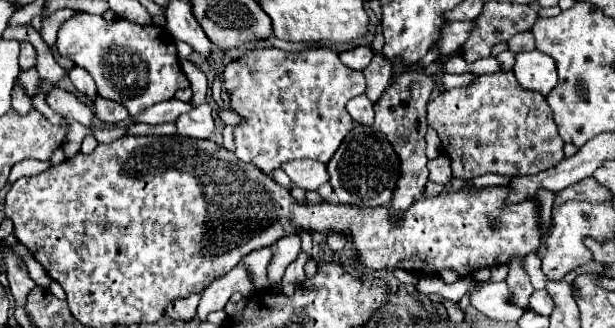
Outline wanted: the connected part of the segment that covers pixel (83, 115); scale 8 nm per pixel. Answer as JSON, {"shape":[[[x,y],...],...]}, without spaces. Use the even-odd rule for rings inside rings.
{"shape":[[[54,87],[48,97],[46,97],[48,105],[60,113],[64,119],[74,119],[86,127],[92,127],[94,125],[94,113],[90,111],[90,105],[84,103],[82,99],[78,99],[76,95],[72,95],[70,91],[66,89],[60,89],[60,87]]]}

